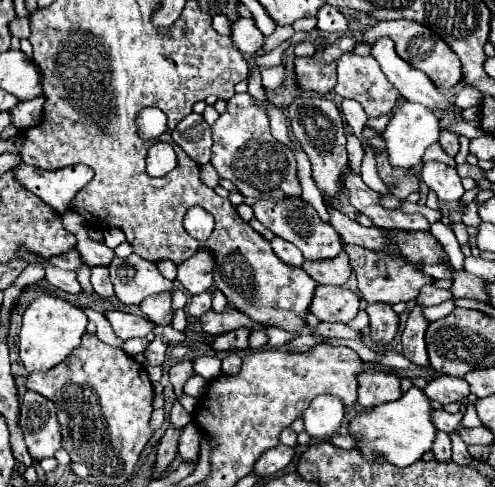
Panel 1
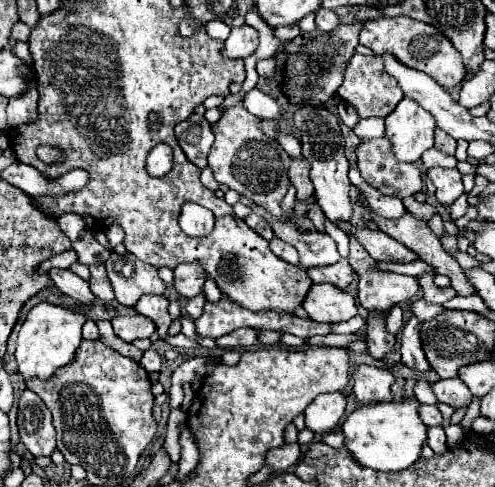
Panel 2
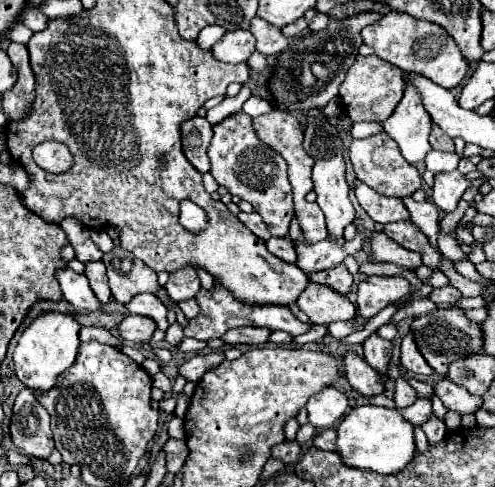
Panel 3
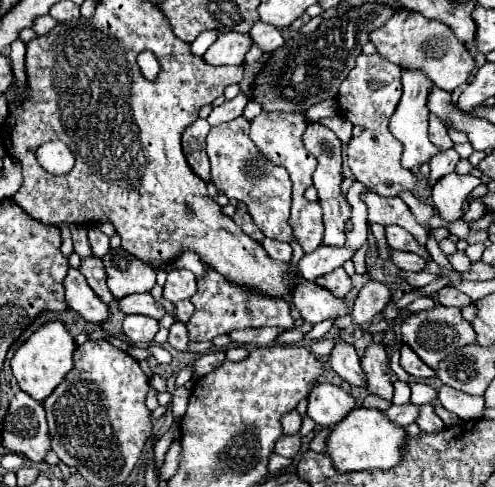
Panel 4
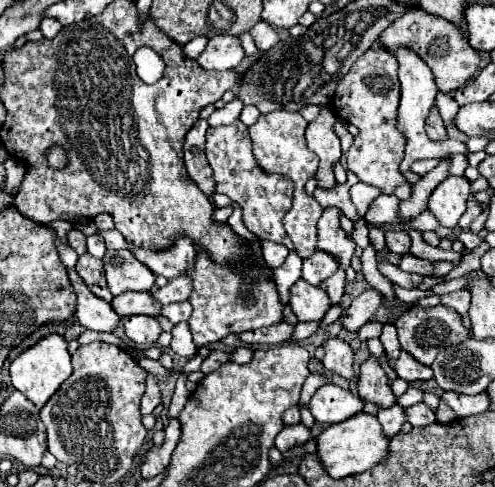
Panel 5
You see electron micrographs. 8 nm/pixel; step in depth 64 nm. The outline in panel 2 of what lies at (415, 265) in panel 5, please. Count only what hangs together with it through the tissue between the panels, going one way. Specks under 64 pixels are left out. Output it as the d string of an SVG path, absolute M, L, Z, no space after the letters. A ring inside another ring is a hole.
M340 222L338 224L342 232L354 236L368 252L372 258L376 260L384 260L384 262L412 262L418 256L408 250L404 244L392 240L388 234L384 234L382 230L370 230L370 228L356 228L350 222Z

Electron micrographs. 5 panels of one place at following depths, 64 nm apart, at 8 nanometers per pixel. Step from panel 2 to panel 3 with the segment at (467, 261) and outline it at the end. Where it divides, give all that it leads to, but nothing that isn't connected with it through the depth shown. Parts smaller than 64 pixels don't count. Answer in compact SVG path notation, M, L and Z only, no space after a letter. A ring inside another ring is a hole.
M438 232L438 248L440 252L450 258L452 262L460 262L460 260L468 260L468 254L462 252L462 248L456 244L456 240L452 236L448 236L446 232Z

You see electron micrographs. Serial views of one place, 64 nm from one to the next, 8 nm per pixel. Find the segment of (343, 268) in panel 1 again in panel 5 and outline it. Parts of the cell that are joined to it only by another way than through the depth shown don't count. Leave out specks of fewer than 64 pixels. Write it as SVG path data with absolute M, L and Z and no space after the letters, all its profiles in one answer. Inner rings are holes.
M338 268L328 280L320 282L320 288L322 288L324 292L328 292L332 304L338 304L338 302L342 300L342 296L346 294L344 286L346 286L346 272L344 272L342 268Z

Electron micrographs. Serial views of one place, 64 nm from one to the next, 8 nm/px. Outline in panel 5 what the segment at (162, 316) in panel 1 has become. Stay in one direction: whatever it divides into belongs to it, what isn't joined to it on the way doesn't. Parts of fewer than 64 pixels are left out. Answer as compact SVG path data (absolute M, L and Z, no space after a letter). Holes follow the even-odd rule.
M126 292L120 296L114 296L112 308L118 316L132 316L132 314L144 314L144 316L160 316L162 304L158 304L150 292Z

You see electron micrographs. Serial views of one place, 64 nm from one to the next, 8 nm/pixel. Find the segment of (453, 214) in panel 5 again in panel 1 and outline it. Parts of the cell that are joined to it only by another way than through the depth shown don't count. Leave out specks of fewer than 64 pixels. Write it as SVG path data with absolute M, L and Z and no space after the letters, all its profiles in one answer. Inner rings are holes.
M438 160L424 162L420 178L430 190L436 192L436 196L442 202L458 202L464 194L456 168L444 164L444 162L438 162Z

